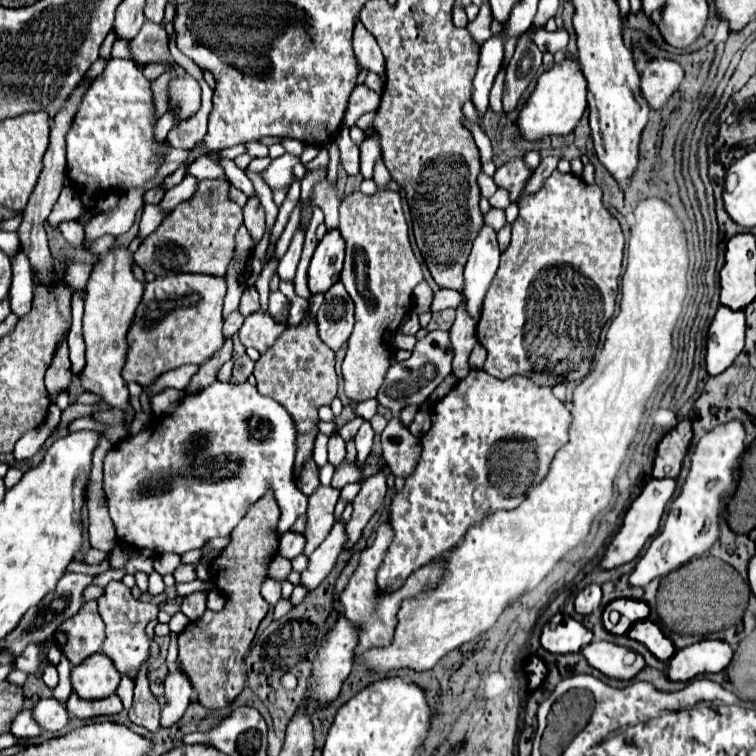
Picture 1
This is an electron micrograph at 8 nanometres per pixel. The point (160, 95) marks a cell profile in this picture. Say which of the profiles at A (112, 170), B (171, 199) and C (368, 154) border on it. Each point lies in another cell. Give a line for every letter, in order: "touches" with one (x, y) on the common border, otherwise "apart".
A: touches (153, 101)
B: apart
C: apart

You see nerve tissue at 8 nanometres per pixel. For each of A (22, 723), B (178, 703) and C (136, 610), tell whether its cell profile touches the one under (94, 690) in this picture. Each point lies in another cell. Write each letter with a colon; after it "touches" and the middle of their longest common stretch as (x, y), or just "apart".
A: apart
B: apart
C: touches (112, 662)

